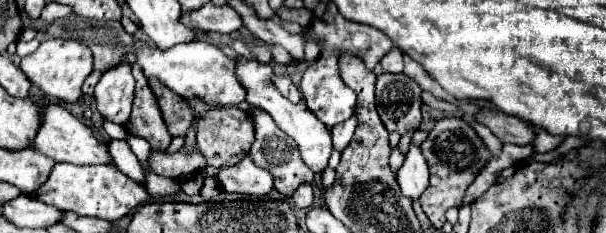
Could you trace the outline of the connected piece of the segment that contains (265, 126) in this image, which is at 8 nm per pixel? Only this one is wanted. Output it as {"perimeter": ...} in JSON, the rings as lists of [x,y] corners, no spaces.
{"perimeter":[[[251,110],[253,122],[255,122],[255,142],[251,146],[251,160],[269,170],[275,178],[275,188],[283,194],[283,196],[291,196],[295,192],[295,188],[303,182],[313,182],[313,170],[303,164],[301,154],[297,152],[297,144],[293,144],[293,140],[289,140],[289,136],[285,136],[285,132],[281,132],[281,128],[277,128],[277,124],[273,124],[273,118],[265,112],[265,110]]]}

